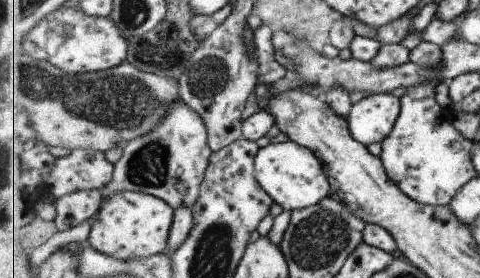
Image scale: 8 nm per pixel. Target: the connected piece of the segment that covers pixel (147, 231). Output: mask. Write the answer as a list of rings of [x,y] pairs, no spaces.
[[[131,191],[118,192],[101,206],[87,242],[100,253],[122,262],[161,254],[169,245],[170,230],[175,218],[174,211],[172,206],[156,196]]]

